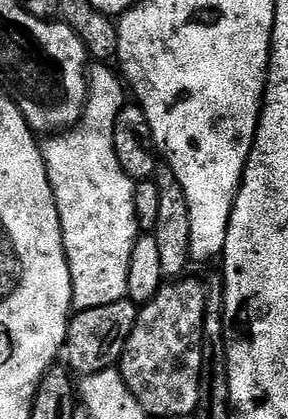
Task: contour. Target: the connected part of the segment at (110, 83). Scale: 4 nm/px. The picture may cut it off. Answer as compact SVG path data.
M101 70L93 78L93 91L89 94L89 106L93 110L101 110L101 118L89 118L85 122L85 127L70 129L66 138L61 138L53 146L53 154L51 150L51 174L55 179L55 193L57 196L57 210L61 214L61 232L65 235L65 252L69 255L69 270L73 273L73 305L78 311L94 310L96 306L106 306L112 302L120 302L126 297L128 288L129 263L132 260L134 247L139 239L139 221L137 210L134 206L134 189L135 182L128 173L122 170L120 160L116 156L114 150L114 130L117 129L118 113L123 106L121 101L121 84L122 79L116 74L113 75L109 70Z

